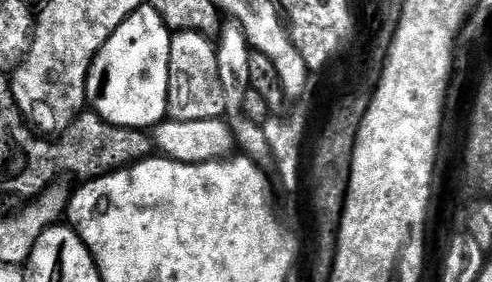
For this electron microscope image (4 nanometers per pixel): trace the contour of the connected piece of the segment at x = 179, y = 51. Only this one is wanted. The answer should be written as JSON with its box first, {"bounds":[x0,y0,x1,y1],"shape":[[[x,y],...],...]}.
{"bounds":[167,31,225,122],"shape":[[[182,31],[174,35],[168,62],[168,82],[167,116],[170,121],[186,122],[224,117],[225,91],[218,75],[217,50],[206,35],[193,31]]]}

